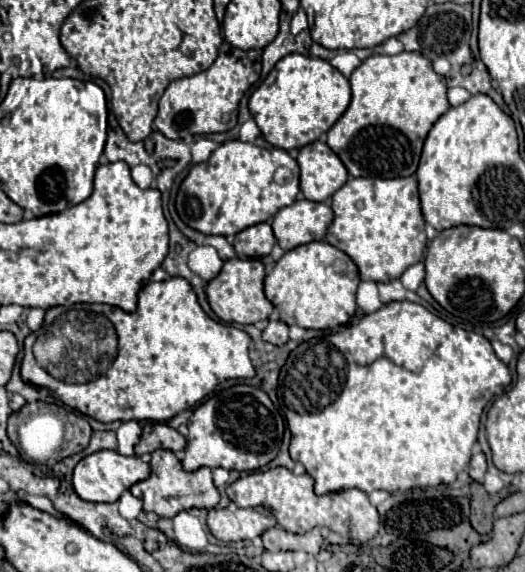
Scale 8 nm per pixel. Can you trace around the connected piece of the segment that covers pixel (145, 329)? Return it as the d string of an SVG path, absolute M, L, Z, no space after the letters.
M168 278L164 282L148 282L140 294L138 294L138 310L128 314L120 308L98 308L116 328L118 334L118 356L108 368L108 372L88 384L66 384L52 376L46 376L42 368L38 368L38 362L32 354L32 340L36 340L34 334L30 334L24 342L24 360L20 366L22 380L34 386L48 388L50 394L65 406L80 414L86 414L90 418L96 418L98 422L114 422L114 420L136 420L166 422L172 416L180 414L182 410L194 408L204 400L204 396L210 395L218 382L230 380L230 378L252 378L254 366L248 356L250 336L238 328L224 326L202 310L202 306L196 300L196 294L192 292L192 286L184 278Z

